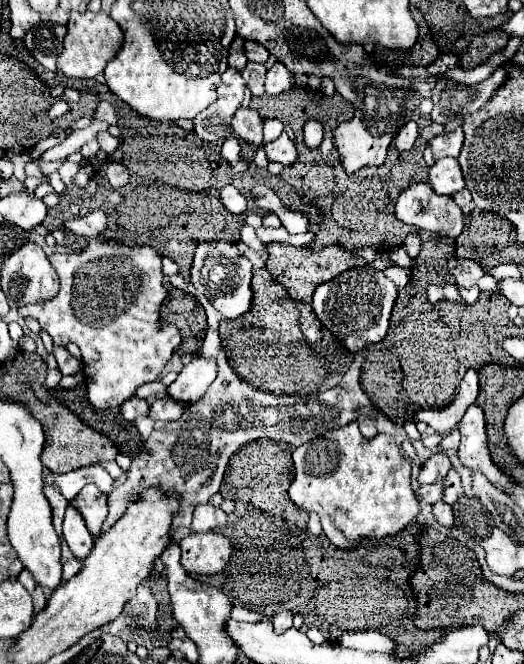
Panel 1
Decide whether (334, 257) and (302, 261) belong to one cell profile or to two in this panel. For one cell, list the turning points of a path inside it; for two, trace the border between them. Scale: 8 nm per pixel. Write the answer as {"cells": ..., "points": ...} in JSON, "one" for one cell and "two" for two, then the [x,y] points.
{"cells":"one","points":[[318,260]]}

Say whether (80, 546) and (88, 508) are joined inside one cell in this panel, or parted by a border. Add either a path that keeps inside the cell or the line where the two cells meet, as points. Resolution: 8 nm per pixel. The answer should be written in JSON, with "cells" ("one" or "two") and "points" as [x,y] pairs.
{"cells":"two","points":[[69,504],[72,504],[72,507],[78,510],[78,513],[84,518],[88,531],[95,538]]}

